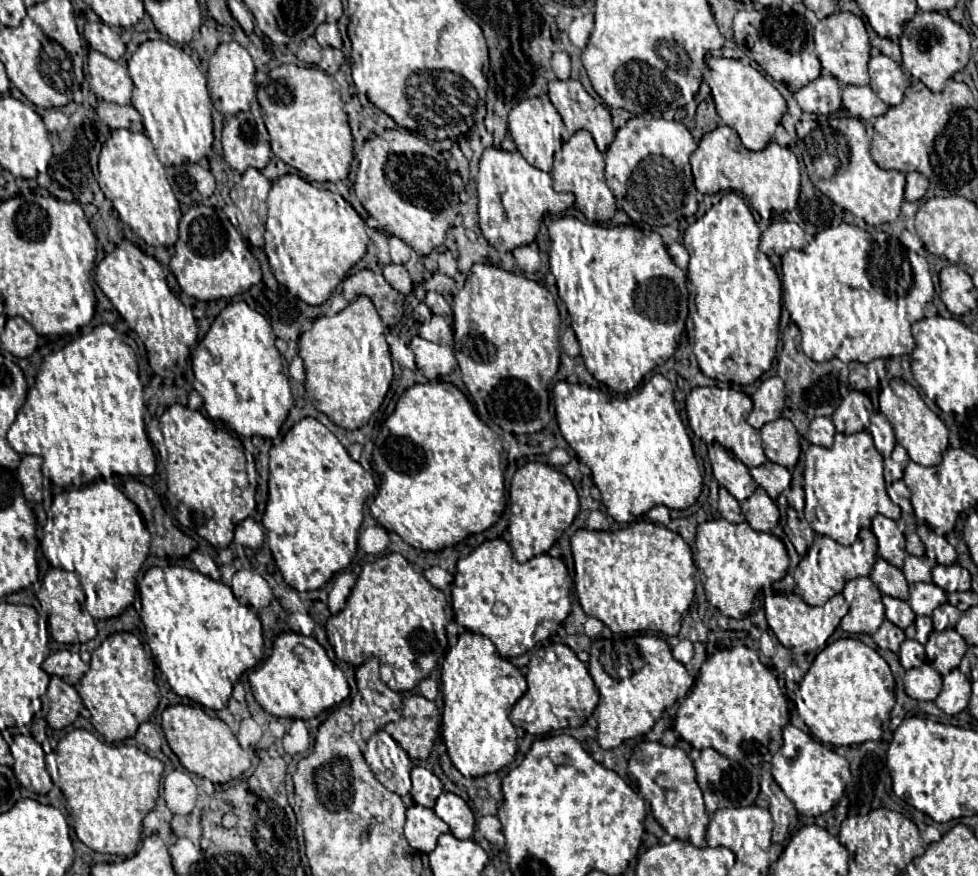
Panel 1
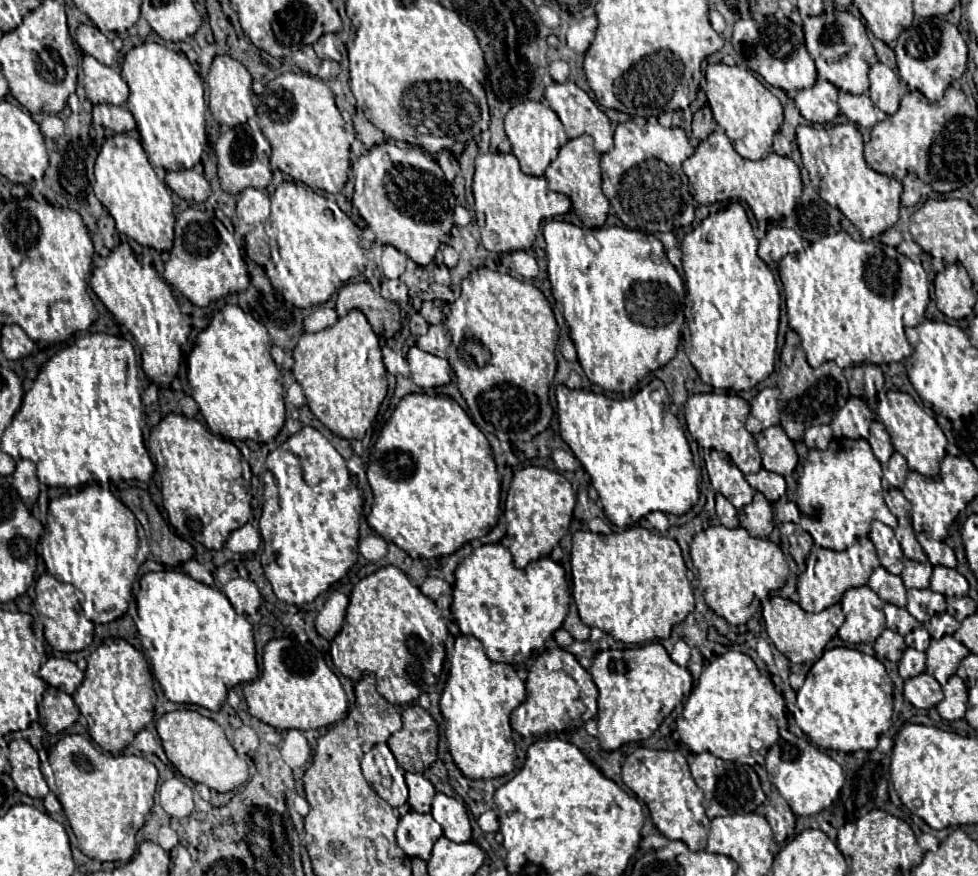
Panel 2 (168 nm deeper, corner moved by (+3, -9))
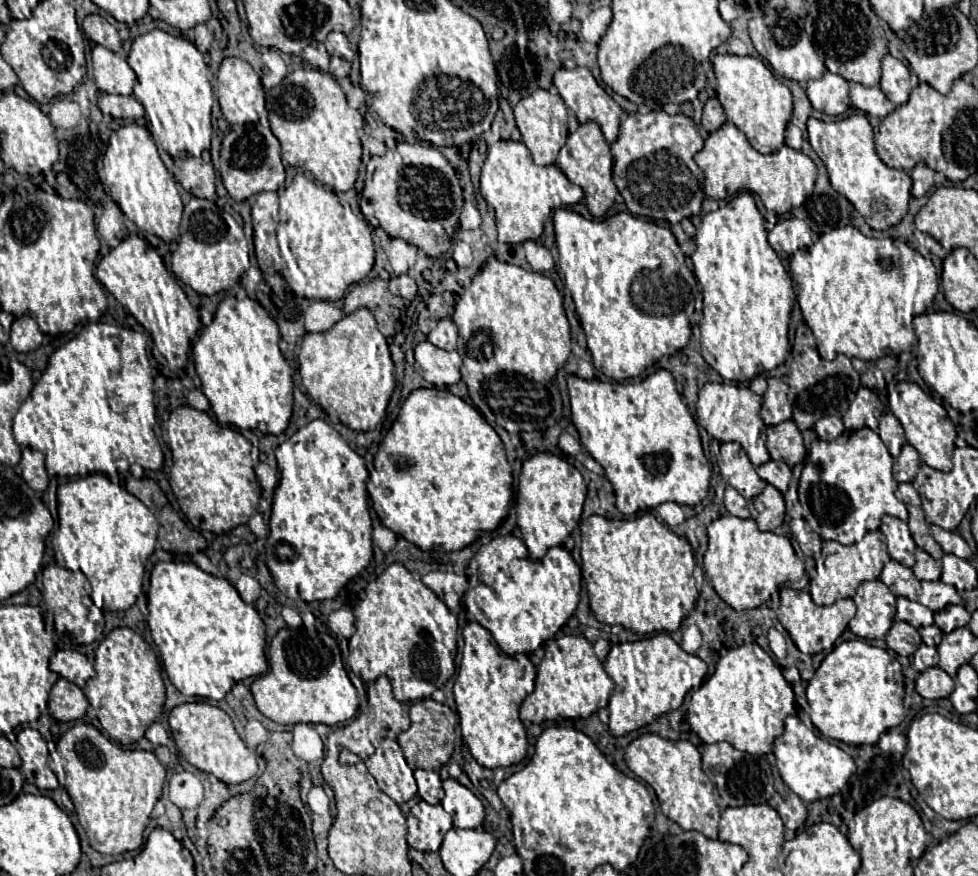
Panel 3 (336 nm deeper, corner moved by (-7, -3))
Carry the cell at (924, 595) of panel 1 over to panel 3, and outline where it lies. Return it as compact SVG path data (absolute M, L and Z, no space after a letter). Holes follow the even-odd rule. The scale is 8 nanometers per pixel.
M936 580L936 582L922 582L918 602L924 604L926 608L930 608L932 612L938 612L938 610L946 608L948 604L960 604L962 598L954 586L944 584L942 580Z

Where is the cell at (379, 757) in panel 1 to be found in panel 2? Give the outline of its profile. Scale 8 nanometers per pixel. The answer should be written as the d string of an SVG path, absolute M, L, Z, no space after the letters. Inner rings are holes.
M376 744L370 752L364 754L362 774L372 790L390 806L398 808L408 800L404 770L396 764L396 758L390 752L388 744Z

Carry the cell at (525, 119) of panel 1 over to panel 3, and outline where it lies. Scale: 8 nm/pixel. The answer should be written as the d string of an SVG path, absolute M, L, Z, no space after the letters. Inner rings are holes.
M538 88L530 96L522 98L514 106L514 116L516 116L518 130L522 132L522 142L530 150L534 162L540 164L540 166L556 162L558 152L564 146L567 137L570 133L576 131L580 125L575 114L566 106L564 100L556 92L548 92L548 90L542 90L542 88Z

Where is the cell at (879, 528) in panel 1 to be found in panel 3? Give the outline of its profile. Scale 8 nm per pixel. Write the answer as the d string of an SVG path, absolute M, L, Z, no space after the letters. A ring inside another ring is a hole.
M884 516L880 532L886 536L888 542L888 554L898 560L900 564L912 568L914 566L914 550L916 544L908 532L908 524L894 518L894 516Z

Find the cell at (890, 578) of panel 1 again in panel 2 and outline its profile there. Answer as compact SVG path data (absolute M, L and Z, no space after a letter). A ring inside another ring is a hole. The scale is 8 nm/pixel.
M882 566L876 568L868 580L868 586L888 604L894 606L906 606L906 588L900 576L890 574Z

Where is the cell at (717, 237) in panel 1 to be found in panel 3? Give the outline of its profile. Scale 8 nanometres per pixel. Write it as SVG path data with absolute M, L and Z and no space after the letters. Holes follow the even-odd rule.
M740 192L730 202L722 204L716 212L702 218L696 234L696 252L692 254L692 264L703 296L703 318L692 332L701 332L702 358L726 380L746 382L760 372L774 370L790 354L788 329L794 304L792 278L782 266L778 254L768 244L768 232L764 228L764 218L756 208L750 192Z

